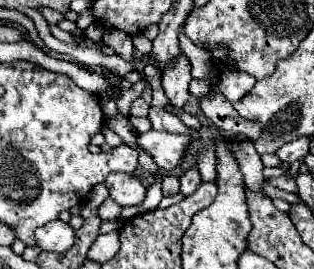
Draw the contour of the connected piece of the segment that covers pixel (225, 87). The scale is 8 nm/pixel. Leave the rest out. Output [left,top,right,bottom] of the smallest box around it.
[219,70,255,102]

